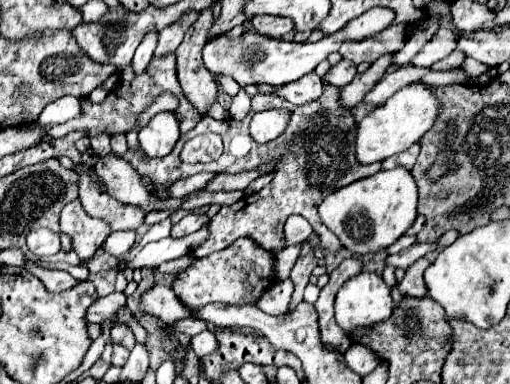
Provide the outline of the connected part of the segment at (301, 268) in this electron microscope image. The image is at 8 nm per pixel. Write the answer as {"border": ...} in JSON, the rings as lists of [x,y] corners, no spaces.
{"border":[[[311,252],[311,254],[307,254],[307,256],[301,256],[297,262],[295,262],[295,266],[293,266],[293,270],[291,270],[291,282],[295,284],[295,292],[293,292],[293,296],[291,296],[291,304],[289,304],[289,312],[299,304],[299,302],[303,302],[303,290],[305,290],[305,286],[309,284],[309,278],[311,278],[311,272],[313,272],[313,268],[317,266],[317,258],[315,258],[315,254]]]}

